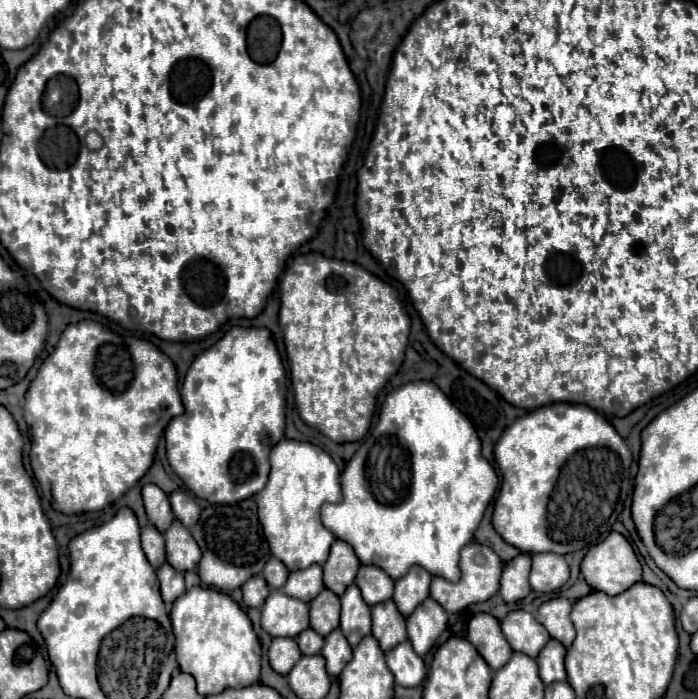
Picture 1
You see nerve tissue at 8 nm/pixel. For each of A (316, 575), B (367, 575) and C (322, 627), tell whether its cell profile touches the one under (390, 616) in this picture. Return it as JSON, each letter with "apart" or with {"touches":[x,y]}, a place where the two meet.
{"A":"apart","B":{"touches":[381,601]},"C":"apart"}

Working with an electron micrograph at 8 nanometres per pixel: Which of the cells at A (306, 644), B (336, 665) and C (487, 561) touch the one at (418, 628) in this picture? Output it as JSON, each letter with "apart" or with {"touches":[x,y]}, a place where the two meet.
{"A":"apart","B":"apart","C":{"touches":[440,604]}}

